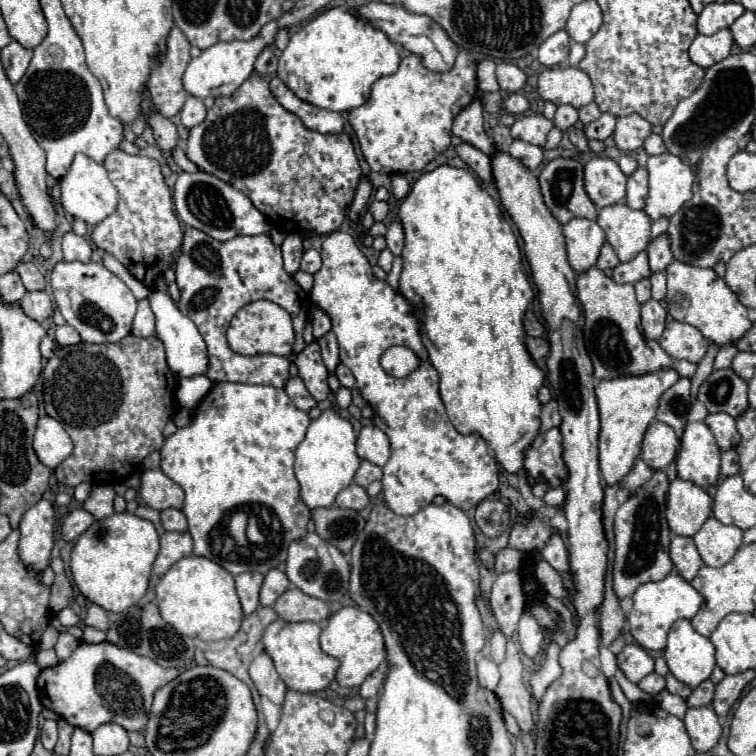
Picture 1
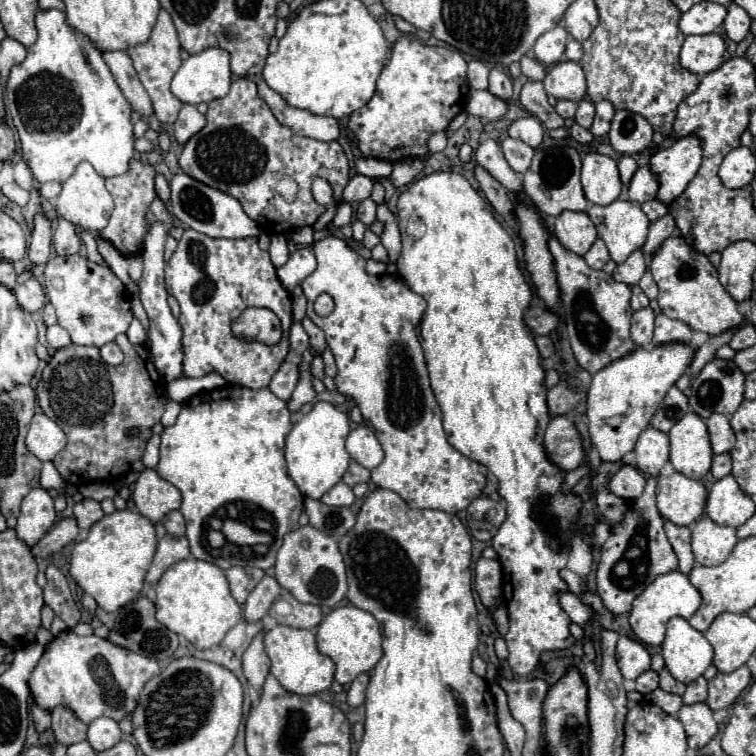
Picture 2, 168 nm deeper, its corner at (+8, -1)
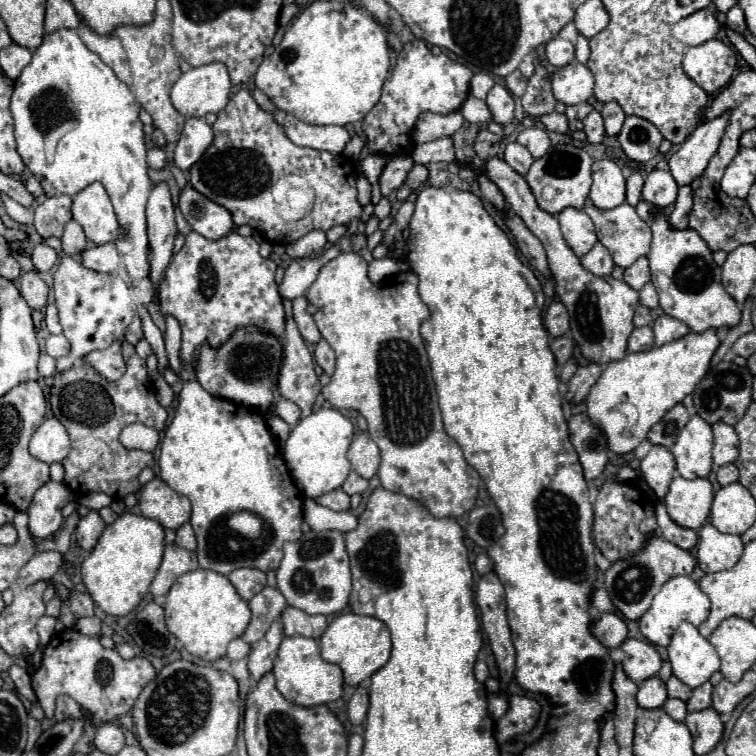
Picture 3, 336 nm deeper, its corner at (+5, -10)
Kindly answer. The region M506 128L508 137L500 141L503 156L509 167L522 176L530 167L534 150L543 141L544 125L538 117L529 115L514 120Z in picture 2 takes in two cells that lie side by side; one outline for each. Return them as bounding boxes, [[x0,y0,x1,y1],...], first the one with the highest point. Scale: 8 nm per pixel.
[[506,115,544,150],[500,137,534,176]]

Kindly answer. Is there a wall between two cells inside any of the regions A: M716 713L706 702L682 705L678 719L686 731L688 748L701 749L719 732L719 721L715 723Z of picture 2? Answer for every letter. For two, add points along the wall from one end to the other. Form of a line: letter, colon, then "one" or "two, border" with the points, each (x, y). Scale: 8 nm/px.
A: one

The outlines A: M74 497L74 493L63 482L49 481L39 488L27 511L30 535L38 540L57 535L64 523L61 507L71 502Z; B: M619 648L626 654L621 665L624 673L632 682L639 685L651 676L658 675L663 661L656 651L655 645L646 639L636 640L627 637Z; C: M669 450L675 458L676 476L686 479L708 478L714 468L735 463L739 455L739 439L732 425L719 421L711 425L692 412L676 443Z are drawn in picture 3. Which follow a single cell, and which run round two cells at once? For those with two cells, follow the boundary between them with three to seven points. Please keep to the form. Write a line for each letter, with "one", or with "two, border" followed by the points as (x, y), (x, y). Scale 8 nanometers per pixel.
A: one
B: one
C: two, border (711, 425), (713, 439), (711, 458), (714, 467)

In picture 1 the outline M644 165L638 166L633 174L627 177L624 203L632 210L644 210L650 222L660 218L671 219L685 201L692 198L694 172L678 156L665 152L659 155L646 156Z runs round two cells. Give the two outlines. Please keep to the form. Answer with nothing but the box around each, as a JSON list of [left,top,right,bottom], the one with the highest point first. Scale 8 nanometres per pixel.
[[642,152,694,222],[624,165,648,210]]

